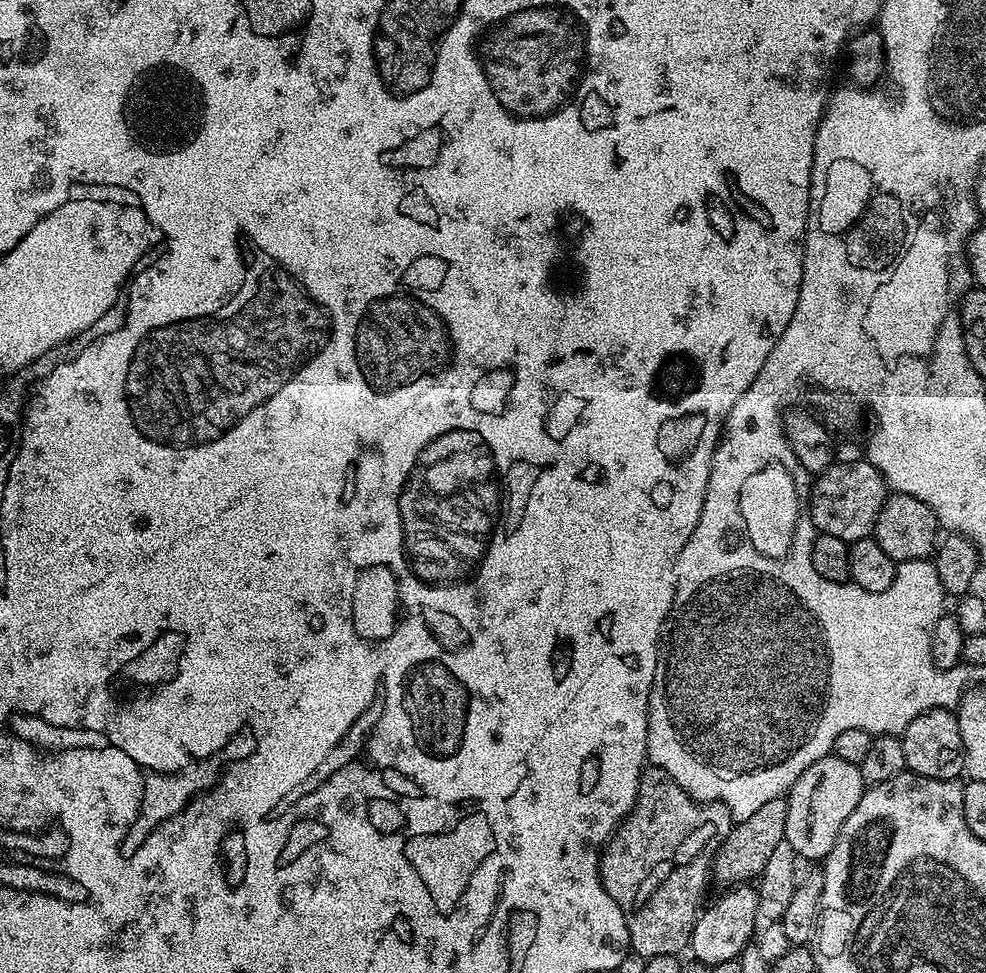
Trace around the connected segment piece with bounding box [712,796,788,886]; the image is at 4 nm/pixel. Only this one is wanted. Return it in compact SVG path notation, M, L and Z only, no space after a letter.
M784 796L770 798L750 818L737 820L732 825L726 842L722 842L712 860L712 876L723 886L744 886L755 881L762 874L762 866L766 866L770 854L782 842L786 834L786 810L788 801Z

